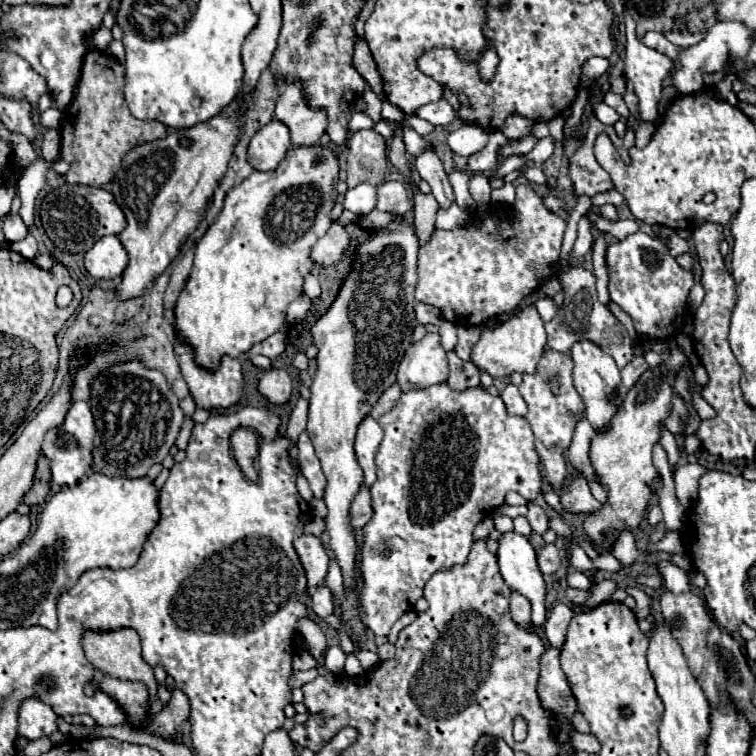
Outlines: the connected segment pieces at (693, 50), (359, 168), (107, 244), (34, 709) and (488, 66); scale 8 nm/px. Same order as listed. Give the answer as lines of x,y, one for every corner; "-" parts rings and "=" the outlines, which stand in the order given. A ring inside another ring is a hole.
721,20
721,22
717,22
699,44
695,44
695,46
691,46
691,48
681,52
681,56
679,56
681,68
673,74
675,88
681,94
693,94
693,92
701,90
703,88
703,74
705,72
725,70
731,56
745,58
749,48
753,46
753,42
755,42
755,30
745,26
743,22
737,22
737,20
=
373,128
357,130
351,134
347,152
347,186
353,188
361,182
381,184
387,170
387,142
=
103,236
85,254
85,268
95,278
117,278
127,268
129,256
117,236
=
25,698
19,706
19,734
27,740
51,736
57,730
57,714
39,698
=
487,46
487,52
485,52
485,54
481,56
481,60
479,60
479,78
481,78
483,82
491,82
497,64
499,64
497,52
493,50
493,46

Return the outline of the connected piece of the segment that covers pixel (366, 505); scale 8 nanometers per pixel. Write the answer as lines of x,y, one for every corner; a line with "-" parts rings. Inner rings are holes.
361,488
359,494
355,496
351,504
351,524
353,528
363,528
373,516
373,506
371,506
371,494
369,488

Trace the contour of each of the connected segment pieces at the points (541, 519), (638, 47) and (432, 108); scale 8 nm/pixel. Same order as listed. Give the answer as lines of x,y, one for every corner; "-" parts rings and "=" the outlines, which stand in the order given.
529,502
529,504
527,504
527,508
529,508
527,520
529,520
529,524
531,524
533,532
537,532
537,534
547,532
547,528
549,528
549,526
547,526
547,514
541,510
541,506
537,506
537,504
=
625,10
625,24
627,24
627,56
625,56
625,76
629,80
629,88
633,88
633,92
639,96
639,114
641,120
645,122
653,122
659,114
657,114
657,102
661,98
661,84
663,80
671,74
673,70
673,60
667,54
661,54
657,50
647,48
643,42
639,42
635,38
635,22
629,14
629,10
=
439,100
439,102
433,102
433,104
421,106
417,110
417,116
429,120
435,126
447,126
447,124
453,124
459,114
447,100

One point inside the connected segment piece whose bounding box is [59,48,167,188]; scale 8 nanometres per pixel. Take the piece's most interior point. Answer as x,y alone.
97,130

